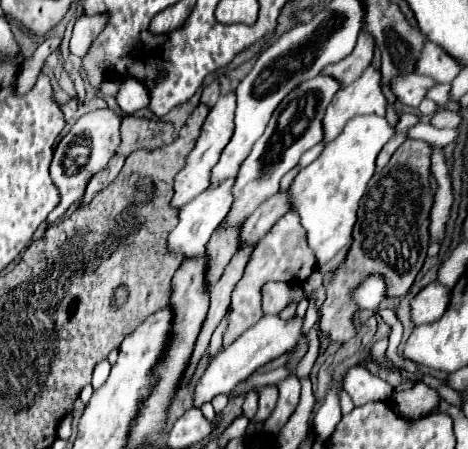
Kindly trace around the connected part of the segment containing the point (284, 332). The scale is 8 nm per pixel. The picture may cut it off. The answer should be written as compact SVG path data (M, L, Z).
M263 316L255 326L245 330L229 348L221 350L213 358L213 362L209 364L207 372L203 374L203 378L199 380L199 384L195 388L195 406L201 406L203 402L215 398L217 394L231 392L233 386L237 386L241 380L249 378L259 366L293 350L301 336L301 330L303 330L303 318L299 318L299 316L293 316L291 320L283 320L279 316Z

